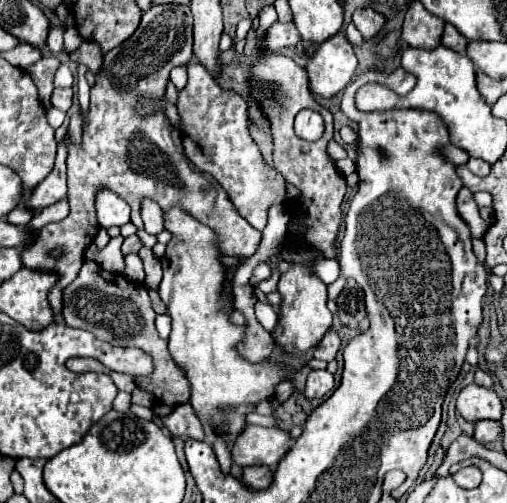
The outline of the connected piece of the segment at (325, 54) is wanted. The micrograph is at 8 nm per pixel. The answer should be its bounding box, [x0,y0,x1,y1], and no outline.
[306,35,356,99]

